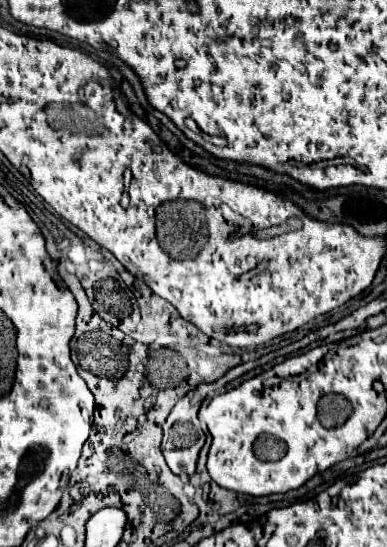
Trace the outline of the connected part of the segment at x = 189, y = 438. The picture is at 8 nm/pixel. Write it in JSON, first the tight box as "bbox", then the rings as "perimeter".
{"bbox":[161,397,205,475],"perimeter":[[[183,397],[171,409],[167,421],[163,423],[163,443],[161,451],[175,475],[193,475],[199,451],[205,443],[205,433],[201,431],[197,419],[199,405],[191,397]]]}

